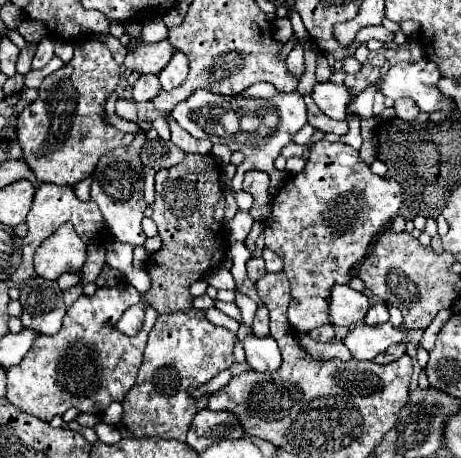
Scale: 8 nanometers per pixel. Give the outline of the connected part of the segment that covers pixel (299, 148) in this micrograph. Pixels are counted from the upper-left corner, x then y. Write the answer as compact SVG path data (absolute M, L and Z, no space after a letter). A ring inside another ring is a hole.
M290 143L289 145L287 145L282 149L281 155L286 157L287 159L293 156L308 156L311 147L306 147L306 146L308 145L298 145Z

